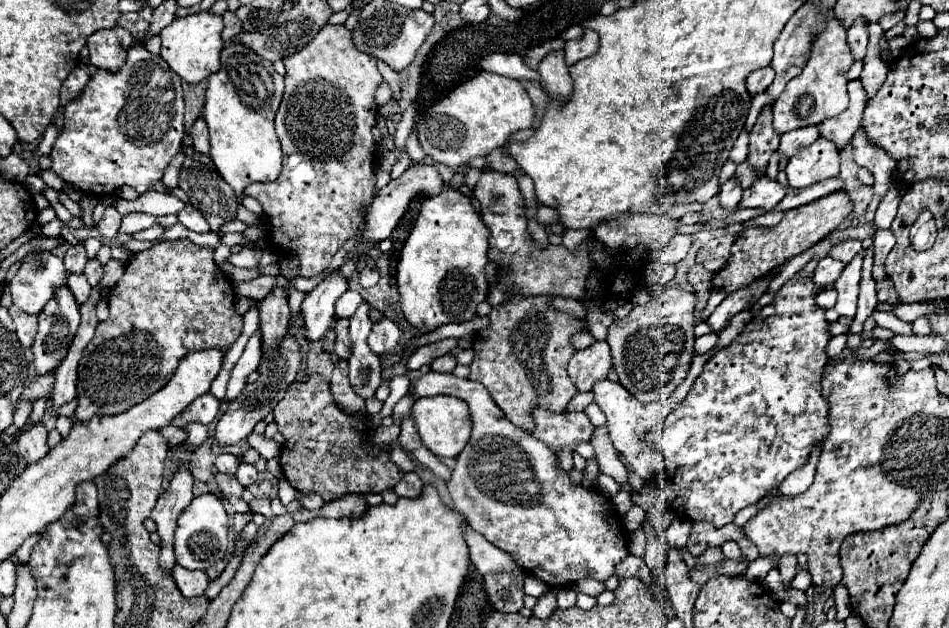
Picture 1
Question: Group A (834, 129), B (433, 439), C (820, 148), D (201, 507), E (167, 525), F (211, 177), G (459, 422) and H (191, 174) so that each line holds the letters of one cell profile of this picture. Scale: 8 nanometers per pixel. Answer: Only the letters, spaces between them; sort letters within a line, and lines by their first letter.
A
B G
C
D
E
F H

